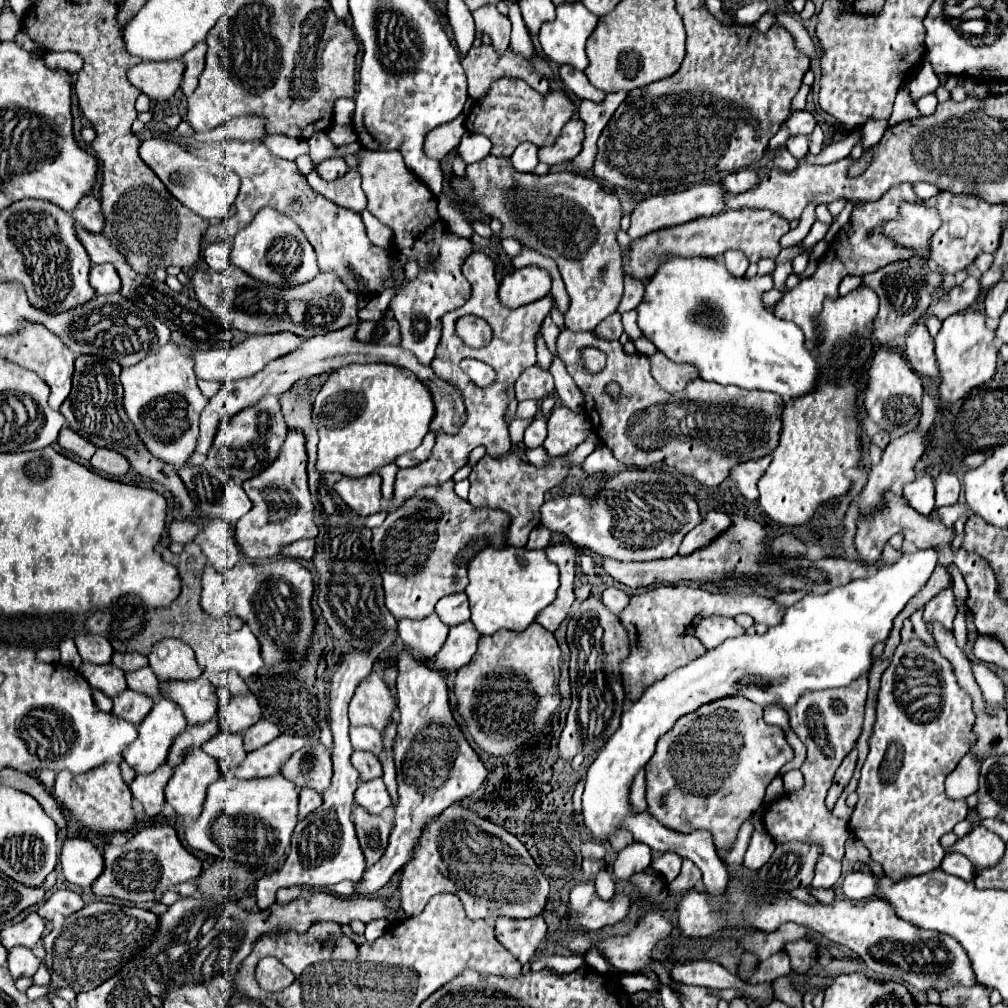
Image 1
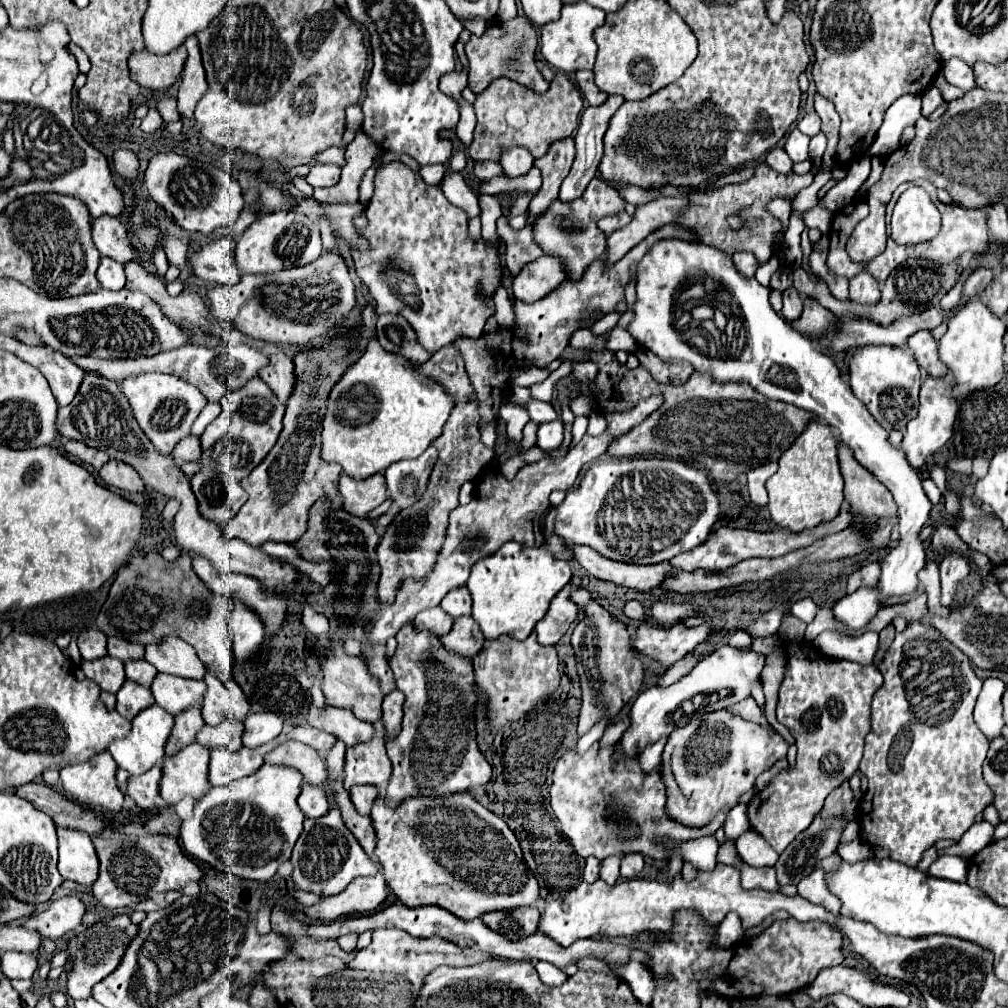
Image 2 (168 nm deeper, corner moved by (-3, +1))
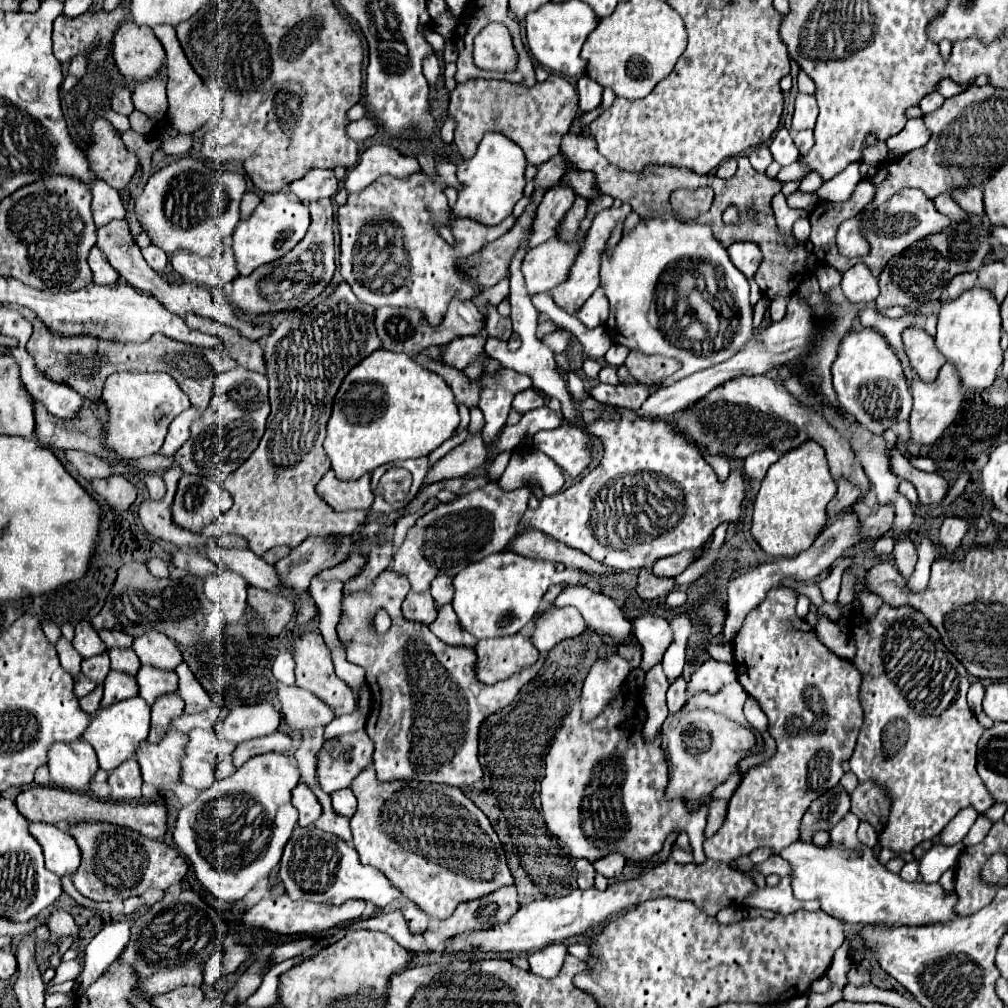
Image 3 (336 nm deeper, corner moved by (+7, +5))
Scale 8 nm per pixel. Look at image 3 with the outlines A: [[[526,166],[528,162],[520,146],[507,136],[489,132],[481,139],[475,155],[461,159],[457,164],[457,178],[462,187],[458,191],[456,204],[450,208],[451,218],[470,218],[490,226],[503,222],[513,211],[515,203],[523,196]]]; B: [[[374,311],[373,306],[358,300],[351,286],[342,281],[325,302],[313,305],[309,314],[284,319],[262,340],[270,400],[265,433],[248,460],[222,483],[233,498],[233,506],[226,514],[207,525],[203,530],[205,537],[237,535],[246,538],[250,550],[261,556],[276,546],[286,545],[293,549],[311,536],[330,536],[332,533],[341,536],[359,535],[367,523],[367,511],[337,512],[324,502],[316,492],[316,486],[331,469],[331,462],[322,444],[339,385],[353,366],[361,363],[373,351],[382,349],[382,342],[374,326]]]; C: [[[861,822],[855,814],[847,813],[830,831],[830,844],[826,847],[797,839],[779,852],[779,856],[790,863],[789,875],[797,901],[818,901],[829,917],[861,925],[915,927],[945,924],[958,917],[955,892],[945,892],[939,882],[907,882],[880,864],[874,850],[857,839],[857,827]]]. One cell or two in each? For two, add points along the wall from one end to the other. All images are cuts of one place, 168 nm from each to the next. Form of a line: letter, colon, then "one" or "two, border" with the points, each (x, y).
A: one
B: one
C: one

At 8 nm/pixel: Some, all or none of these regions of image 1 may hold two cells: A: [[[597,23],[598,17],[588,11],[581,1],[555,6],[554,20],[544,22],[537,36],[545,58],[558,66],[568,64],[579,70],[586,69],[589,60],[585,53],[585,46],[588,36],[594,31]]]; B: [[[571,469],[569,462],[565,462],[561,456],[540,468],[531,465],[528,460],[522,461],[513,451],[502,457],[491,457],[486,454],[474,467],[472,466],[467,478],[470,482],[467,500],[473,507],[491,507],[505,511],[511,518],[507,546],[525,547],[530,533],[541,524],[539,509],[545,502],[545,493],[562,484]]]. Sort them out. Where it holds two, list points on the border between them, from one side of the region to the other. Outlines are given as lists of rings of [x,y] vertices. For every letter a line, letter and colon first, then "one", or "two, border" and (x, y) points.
A: one
B: one

